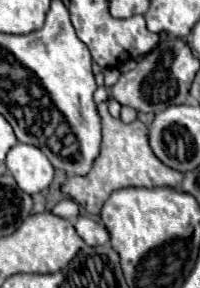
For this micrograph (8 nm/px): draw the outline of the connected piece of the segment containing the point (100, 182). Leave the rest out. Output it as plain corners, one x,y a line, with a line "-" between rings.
101,103
97,107
99,117
101,117
101,133
103,133
103,141
101,141
101,149
99,155
91,167
91,171
87,175
67,175
65,183
61,185
61,191
71,197
73,201
77,201
81,207
87,209
87,213
91,215
99,215
103,203
109,199
109,195
117,189
125,189
125,187
171,187
171,189
179,189
183,183
183,173
169,169
165,163
161,163
151,147
149,147
149,139
147,139
147,127
135,119
131,123
123,123
121,119
113,119
107,111
107,103

